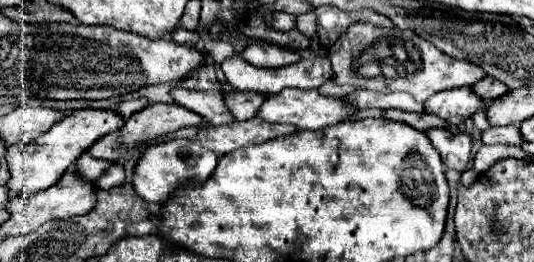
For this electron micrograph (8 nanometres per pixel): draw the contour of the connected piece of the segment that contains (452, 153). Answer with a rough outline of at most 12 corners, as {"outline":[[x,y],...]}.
{"outline":[[434,128],[426,132],[448,168],[464,172],[472,136]]}

